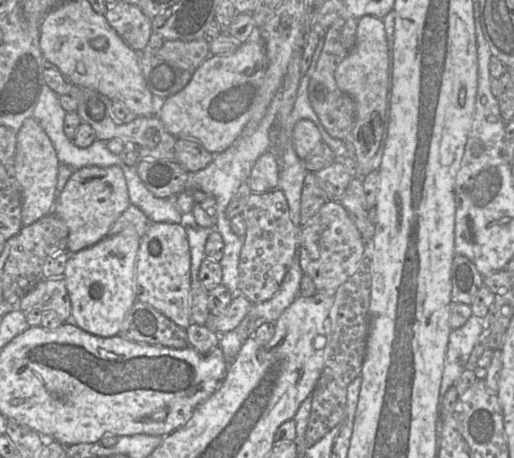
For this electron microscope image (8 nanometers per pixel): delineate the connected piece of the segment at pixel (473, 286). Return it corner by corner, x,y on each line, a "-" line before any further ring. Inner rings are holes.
455,254
451,266
451,301
471,305
483,286
483,276
465,256

